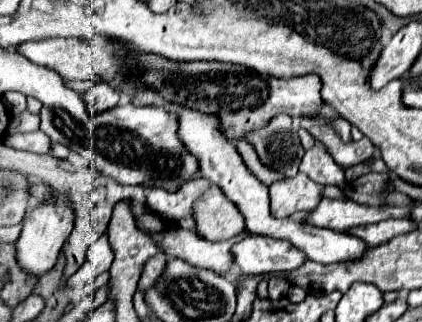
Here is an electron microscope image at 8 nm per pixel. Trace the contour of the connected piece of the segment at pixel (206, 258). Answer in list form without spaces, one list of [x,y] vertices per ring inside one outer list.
[[[192,217],[178,220],[175,226],[180,229],[177,231],[167,229],[153,237],[155,243],[159,245],[159,249],[167,257],[181,257],[195,267],[213,269],[219,275],[225,275],[229,271],[229,267],[233,263],[233,259],[229,255],[229,247],[233,243],[237,243],[237,239],[241,239],[241,237],[209,243],[207,239],[201,239],[195,233],[195,222]]]

